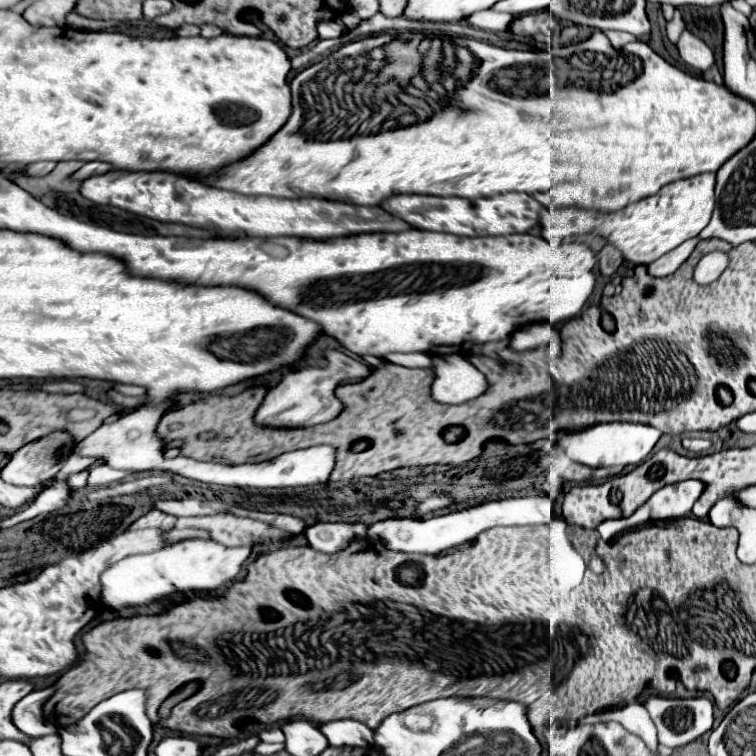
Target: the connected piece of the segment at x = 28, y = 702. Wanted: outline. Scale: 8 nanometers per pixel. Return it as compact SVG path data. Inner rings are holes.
M44 688L44 690L34 690L28 696L24 696L12 712L12 720L14 724L28 736L38 738L38 736L46 736L46 734L56 734L56 726L50 724L44 718L44 704L46 700L54 694L54 688Z

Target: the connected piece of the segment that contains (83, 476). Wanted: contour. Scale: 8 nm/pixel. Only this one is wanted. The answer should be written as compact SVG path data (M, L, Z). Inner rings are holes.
M82 470L82 472L76 472L76 474L70 474L68 478L66 478L66 484L68 484L68 488L70 490L80 490L80 488L84 488L86 486L86 480L88 480L88 470Z

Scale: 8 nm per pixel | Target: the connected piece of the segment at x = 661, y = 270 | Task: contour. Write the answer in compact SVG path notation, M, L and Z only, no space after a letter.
M692 238L692 240L686 240L684 244L680 244L678 248L674 248L670 254L664 254L662 258L654 260L650 266L648 266L648 274L654 276L654 278L664 278L664 276L670 276L672 272L676 272L676 268L692 254L694 246L698 244L698 238Z

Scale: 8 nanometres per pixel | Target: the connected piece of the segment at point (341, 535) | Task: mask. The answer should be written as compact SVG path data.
M314 524L306 528L306 538L310 546L324 554L334 554L344 550L350 542L366 538L366 526L364 524Z

